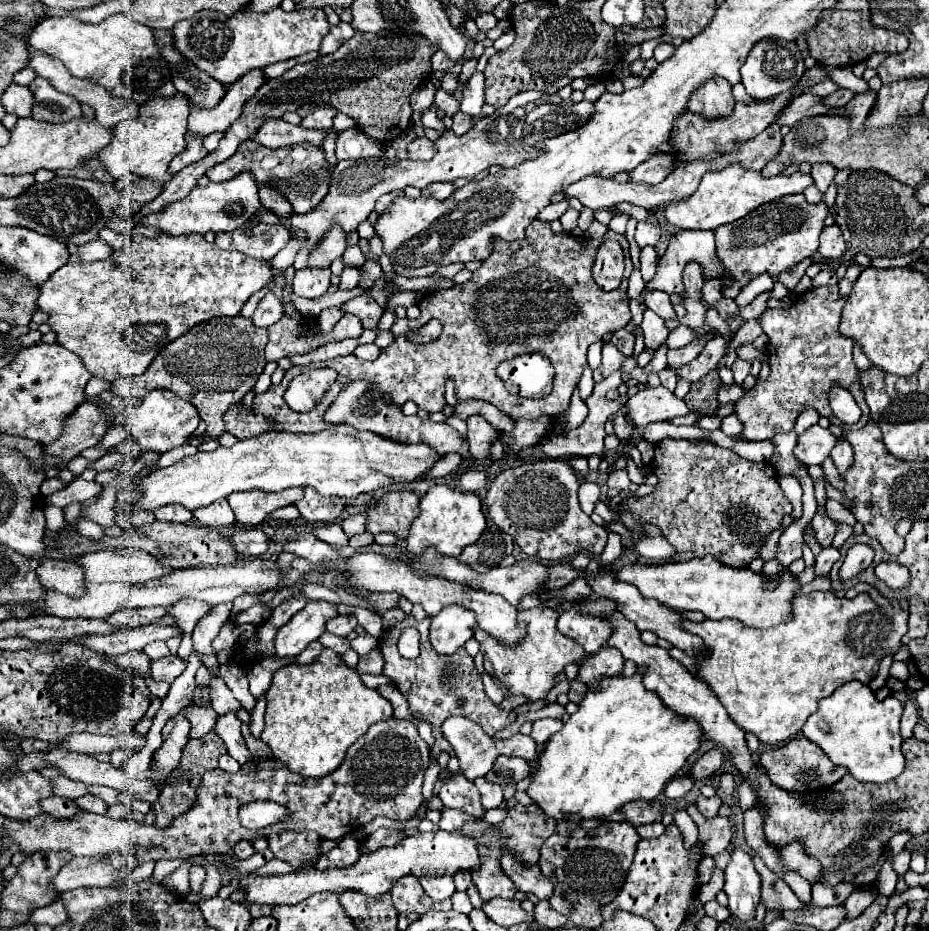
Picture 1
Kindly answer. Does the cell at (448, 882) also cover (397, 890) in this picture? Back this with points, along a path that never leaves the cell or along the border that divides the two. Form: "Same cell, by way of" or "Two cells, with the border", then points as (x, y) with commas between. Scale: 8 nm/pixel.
Two cells, with the border (419, 878), (420, 883), (422, 884), (424, 891), (426, 892), (426, 895), (428, 897), (431, 897), (435, 902), (445, 901), (446, 899), (450, 898)

